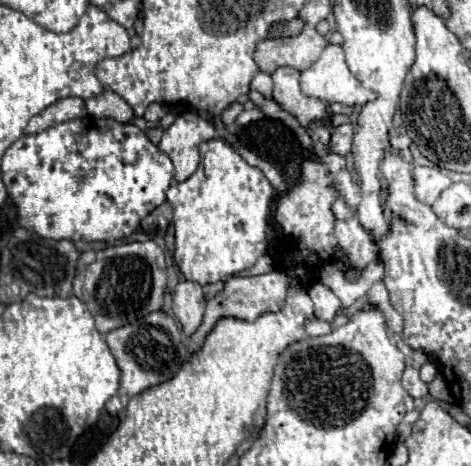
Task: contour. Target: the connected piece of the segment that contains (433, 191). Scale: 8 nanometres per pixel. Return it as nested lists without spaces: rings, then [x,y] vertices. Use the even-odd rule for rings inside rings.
[[[414,168],[414,194],[422,204],[434,204],[434,200],[452,184],[448,176],[444,176],[438,168]]]

